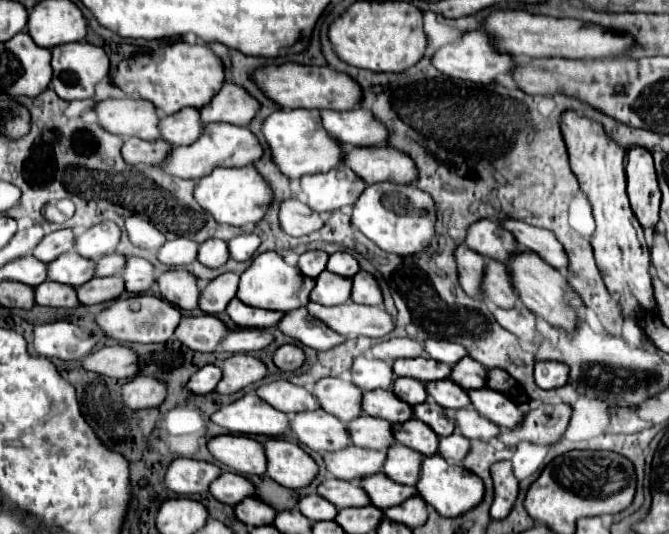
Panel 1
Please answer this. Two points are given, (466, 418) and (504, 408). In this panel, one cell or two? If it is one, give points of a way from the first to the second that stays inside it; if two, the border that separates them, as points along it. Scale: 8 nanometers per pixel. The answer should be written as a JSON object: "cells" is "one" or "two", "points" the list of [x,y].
{"cells":"two","points":[[471,406],[501,428]]}

